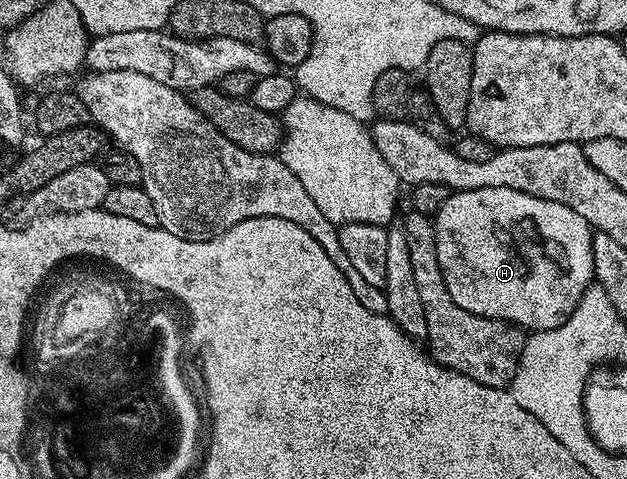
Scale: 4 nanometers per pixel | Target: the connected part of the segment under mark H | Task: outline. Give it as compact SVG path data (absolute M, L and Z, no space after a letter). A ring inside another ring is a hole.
M481 187L473 191L455 191L441 203L439 210L433 214L435 223L435 238L437 239L437 263L443 272L445 287L449 287L449 295L453 295L453 303L457 307L465 307L473 315L481 319L497 319L498 321L509 321L512 325L519 326L524 331L538 331L540 329L556 329L573 315L577 303L585 295L585 291L591 288L595 272L593 271L593 243L591 238L593 230L577 211L561 203L553 203L549 199L534 197L521 191L513 191L509 187Z

